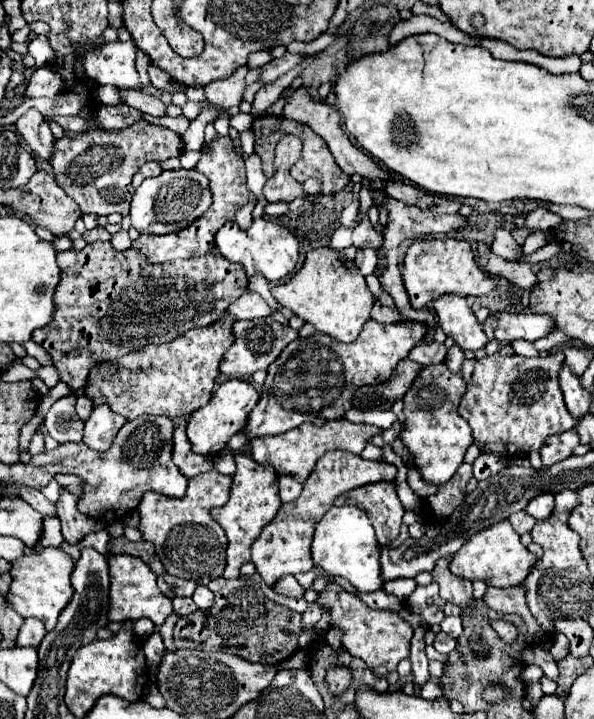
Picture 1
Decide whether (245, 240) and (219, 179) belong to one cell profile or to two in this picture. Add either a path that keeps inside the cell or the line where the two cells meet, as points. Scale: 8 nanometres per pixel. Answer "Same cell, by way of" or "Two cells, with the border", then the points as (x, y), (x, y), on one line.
Two cells, with the border (215, 251), (215, 235), (225, 223), (234, 222), (238, 225), (239, 229), (247, 230), (253, 224), (254, 219)

